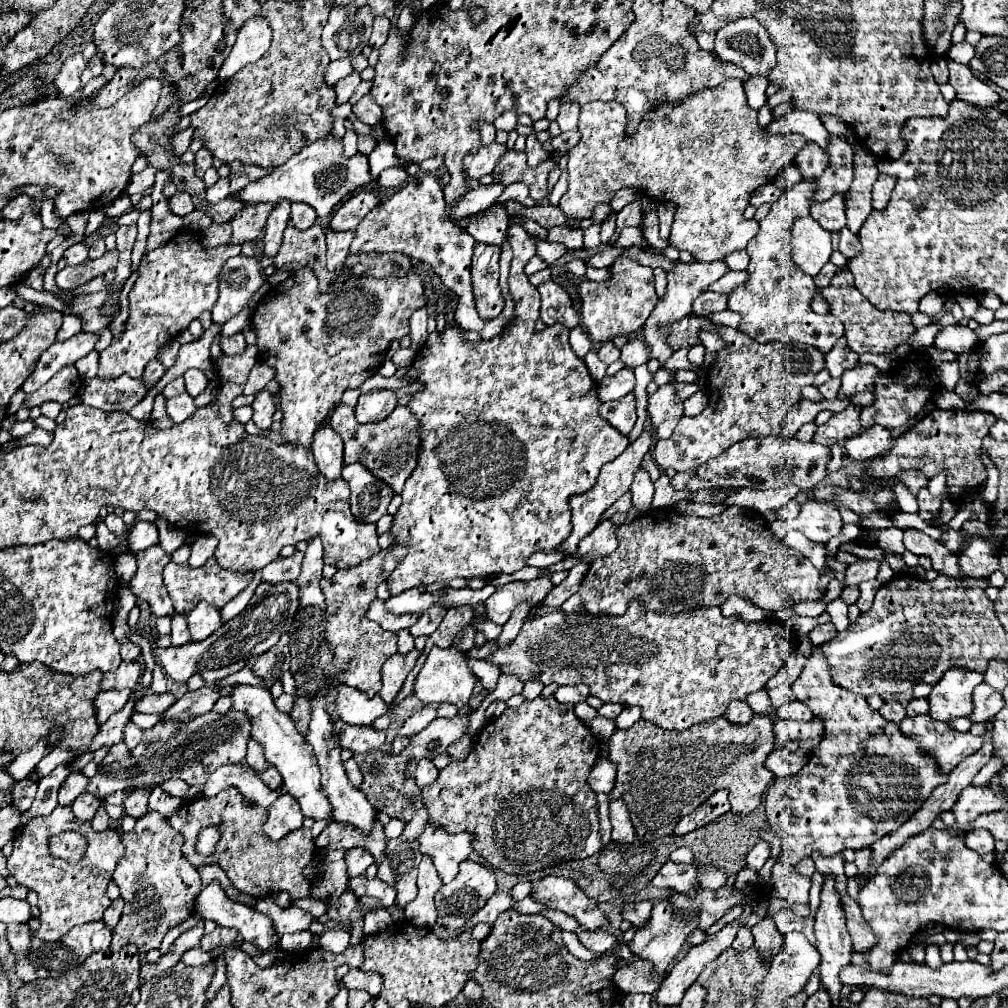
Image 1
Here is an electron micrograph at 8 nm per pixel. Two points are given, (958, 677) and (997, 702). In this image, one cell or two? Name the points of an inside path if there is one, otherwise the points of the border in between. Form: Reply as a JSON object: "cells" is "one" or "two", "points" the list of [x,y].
{"cells":"two","points":[[970,718],[970,715],[973,714],[974,710],[975,689],[981,682],[984,681]]}

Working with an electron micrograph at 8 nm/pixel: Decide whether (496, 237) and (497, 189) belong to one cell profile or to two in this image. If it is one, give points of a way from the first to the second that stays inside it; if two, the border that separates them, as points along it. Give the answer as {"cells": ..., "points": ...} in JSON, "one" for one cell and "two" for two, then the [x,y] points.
{"cells":"two","points":[[460,220],[465,216],[471,214],[478,214],[479,212],[482,212],[483,210],[490,208],[496,201],[498,201]]}

